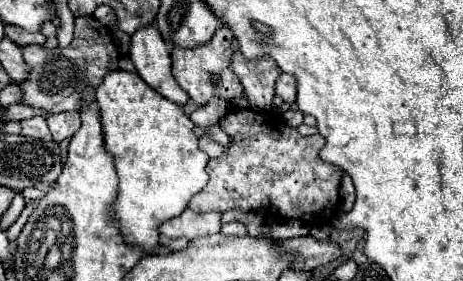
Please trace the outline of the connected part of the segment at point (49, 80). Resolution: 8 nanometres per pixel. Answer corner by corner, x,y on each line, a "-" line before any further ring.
77,17
75,19
75,37
73,43
66,48
56,47
47,49
41,45
27,45
23,47
25,63
31,67
29,81
17,83
21,91
25,91
25,99
19,103
45,109
49,113
61,113
61,111
79,111
79,99
81,89
85,85
99,87
103,77
119,69
119,53
115,47
115,41
107,27
103,27
95,17

